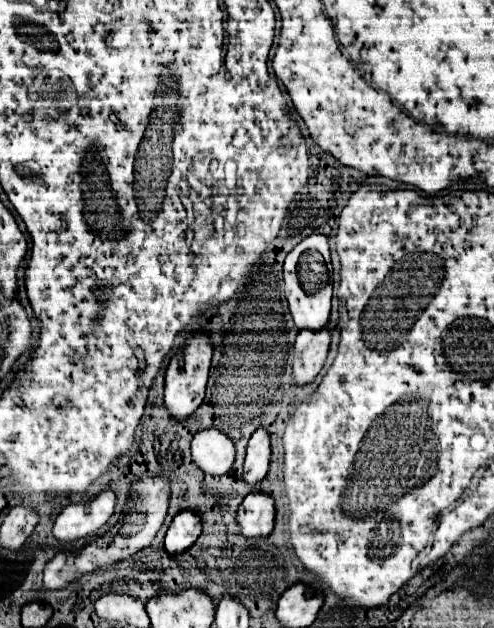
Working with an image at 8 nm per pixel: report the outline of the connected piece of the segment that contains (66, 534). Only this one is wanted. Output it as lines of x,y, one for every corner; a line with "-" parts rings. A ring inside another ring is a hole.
103,490
89,504
69,504
57,516
53,526
53,536
61,542
73,542
95,534
101,526
109,522
115,512
115,494

